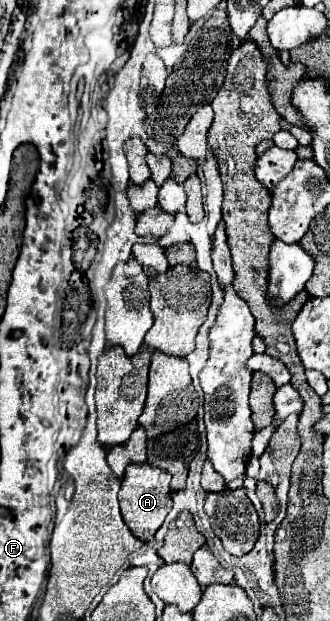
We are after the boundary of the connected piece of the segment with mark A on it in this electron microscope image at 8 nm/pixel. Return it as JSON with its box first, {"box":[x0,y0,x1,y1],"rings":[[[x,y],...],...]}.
{"box":[119,463,171,541],"rings":[[[131,463],[125,469],[125,475],[121,479],[121,491],[119,491],[119,507],[121,507],[123,521],[127,523],[131,533],[141,541],[153,541],[157,529],[163,525],[167,513],[171,511],[169,481],[171,481],[169,473],[157,467],[151,467],[147,463],[143,465]]]}

